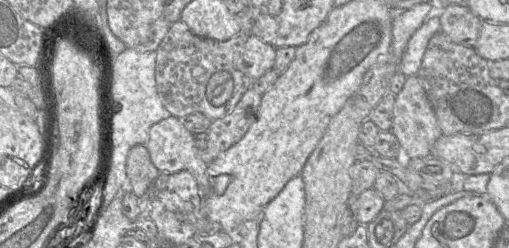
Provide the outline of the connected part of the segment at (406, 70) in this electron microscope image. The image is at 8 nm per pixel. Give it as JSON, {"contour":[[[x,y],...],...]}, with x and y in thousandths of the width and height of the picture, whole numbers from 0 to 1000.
{"contour":[[[855,65],[839,77],[807,145],[784,254],[784,286],[798,310],[819,306],[847,149],[866,125],[864,73]]]}

